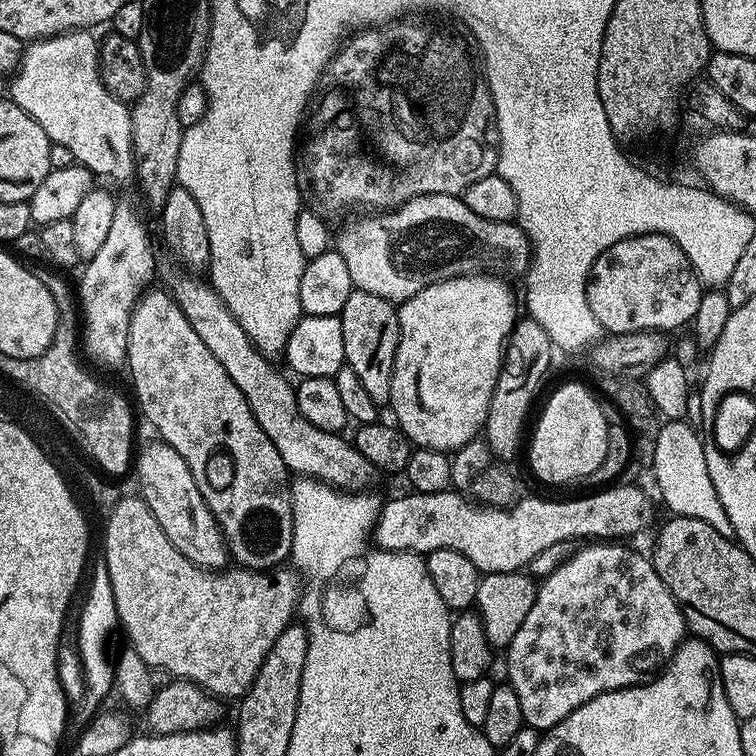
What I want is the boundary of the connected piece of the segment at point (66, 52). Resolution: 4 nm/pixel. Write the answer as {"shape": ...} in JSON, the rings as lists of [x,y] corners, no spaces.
{"shape":[[[88,30],[64,32],[61,36],[52,36],[49,40],[37,40],[27,45],[24,53],[24,63],[11,81],[12,99],[26,114],[33,116],[46,130],[53,144],[66,146],[70,154],[74,154],[77,164],[84,165],[97,177],[124,176],[133,171],[134,157],[132,155],[132,113],[125,101],[114,98],[106,90],[100,78],[98,65],[98,40],[92,37]]]}

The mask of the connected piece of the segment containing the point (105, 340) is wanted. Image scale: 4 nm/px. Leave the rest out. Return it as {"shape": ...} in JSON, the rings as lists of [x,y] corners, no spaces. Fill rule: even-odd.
{"shape":[[[124,202],[117,203],[114,210],[114,222],[110,226],[110,235],[106,243],[98,249],[98,254],[83,265],[84,273],[80,276],[80,312],[84,315],[84,332],[82,328],[82,352],[96,364],[105,364],[108,368],[116,368],[128,358],[128,331],[132,322],[132,313],[136,305],[149,291],[152,279],[156,276],[156,252],[152,249],[152,236],[144,225],[144,220]]]}

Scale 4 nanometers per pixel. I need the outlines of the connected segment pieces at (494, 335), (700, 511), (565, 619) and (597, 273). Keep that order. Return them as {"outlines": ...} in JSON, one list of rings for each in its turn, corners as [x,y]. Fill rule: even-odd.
{"outlines":[[[[453,274],[448,277],[447,280],[439,280],[436,284],[431,284],[430,286],[426,286],[419,292],[418,294],[414,294],[409,298],[409,300],[403,301],[399,305],[398,311],[400,313],[400,341],[398,342],[398,350],[396,351],[396,361],[394,362],[394,374],[392,375],[392,385],[390,386],[390,409],[392,408],[392,412],[396,415],[395,423],[398,425],[401,432],[404,433],[405,436],[408,437],[409,440],[412,441],[413,445],[417,448],[433,448],[434,450],[438,450],[439,452],[446,452],[449,454],[454,454],[458,449],[462,446],[466,446],[470,443],[470,441],[477,439],[481,435],[482,429],[486,421],[488,421],[488,407],[490,406],[490,402],[492,401],[492,395],[494,394],[494,386],[498,382],[498,374],[500,373],[500,366],[504,362],[504,350],[505,347],[513,335],[514,329],[517,327],[518,319],[516,320],[516,300],[518,304],[518,296],[512,293],[512,288],[507,284],[504,280],[499,280],[496,276],[476,276],[480,274],[468,274],[472,276],[459,276],[459,274]]],[[[687,419],[668,420],[660,427],[651,465],[660,494],[672,516],[698,518],[698,522],[714,526],[718,534],[734,537],[734,526],[730,526],[730,518],[726,518],[726,510],[722,510],[718,490],[714,490],[714,478],[710,478],[710,470],[706,467],[705,441],[700,440],[688,423]]],[[[608,542],[599,544],[602,545],[592,546],[584,549],[582,552],[577,551],[573,553],[571,559],[566,561],[566,563],[555,568],[549,576],[543,577],[542,583],[536,590],[534,606],[530,606],[530,614],[526,614],[526,622],[522,622],[522,626],[518,626],[518,634],[514,634],[514,638],[507,646],[508,680],[506,680],[506,684],[507,687],[514,690],[514,694],[518,694],[518,703],[522,705],[522,718],[525,725],[529,728],[537,730],[553,728],[558,726],[558,722],[562,722],[574,710],[578,710],[578,706],[590,702],[590,698],[594,698],[603,692],[613,692],[619,688],[631,688],[638,680],[635,670],[632,669],[632,663],[643,652],[665,652],[665,654],[671,654],[676,651],[678,645],[685,639],[686,625],[682,610],[678,606],[674,594],[670,594],[666,582],[662,582],[662,578],[658,578],[658,570],[654,570],[651,559],[645,553],[643,556],[642,553],[635,552],[632,548],[622,548],[618,545],[621,543],[618,542],[613,543],[616,544],[614,546],[608,545],[611,544]]],[[[647,232],[641,236],[631,236],[622,242],[614,242],[594,262],[588,275],[588,305],[598,318],[601,326],[624,324],[623,331],[631,334],[637,330],[648,330],[651,324],[688,324],[691,325],[698,314],[702,285],[700,277],[692,269],[692,263],[682,254],[682,250],[668,236],[657,232]]]]}

